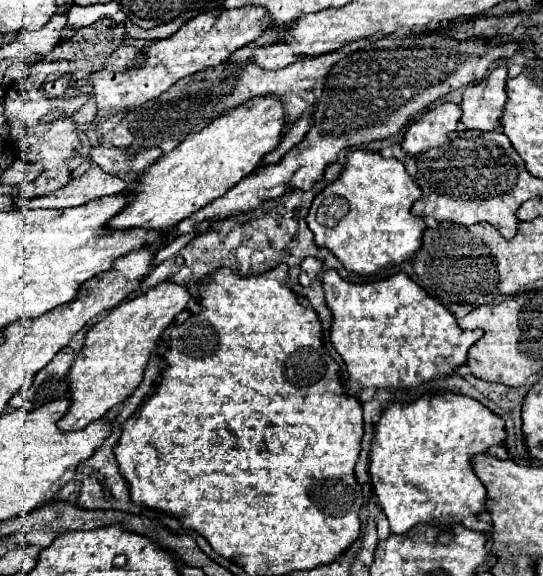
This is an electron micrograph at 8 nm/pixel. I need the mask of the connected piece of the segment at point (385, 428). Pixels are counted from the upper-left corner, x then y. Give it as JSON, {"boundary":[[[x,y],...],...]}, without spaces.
{"boundary":[[[426,394],[412,404],[388,404],[376,424],[376,434],[370,446],[370,478],[378,504],[382,506],[392,534],[404,534],[416,524],[432,524],[442,528],[438,542],[450,542],[454,536],[450,528],[462,524],[468,516],[478,516],[486,506],[486,488],[474,474],[472,458],[486,454],[488,448],[504,444],[506,440],[504,418],[488,410],[482,402],[460,394]]]}

